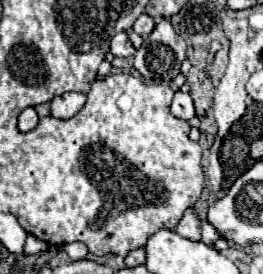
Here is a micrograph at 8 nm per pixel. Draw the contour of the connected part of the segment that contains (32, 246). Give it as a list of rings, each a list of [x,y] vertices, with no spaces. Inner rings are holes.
[[[28,234],[24,247],[25,255],[35,255],[40,253],[41,251],[47,251],[48,245],[46,242],[38,239],[32,234]]]

